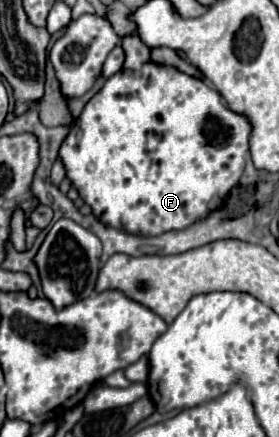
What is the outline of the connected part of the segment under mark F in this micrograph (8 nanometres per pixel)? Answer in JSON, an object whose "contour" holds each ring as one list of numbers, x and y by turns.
{"contour":[[146,62,136,72,122,68,114,76,106,78,104,86,88,100,82,114,72,124,68,136,62,140,60,150,58,150,58,158,62,160,62,164,66,168,66,178,72,182,72,186,76,186,80,198,92,208,92,214,100,222,104,222,104,224,108,224,108,226,112,226,116,230,122,230,126,234,160,236,160,234,170,232,170,230,186,230,194,222,208,218,212,214,212,210,218,210,224,204,226,196,232,192,232,188,238,186,240,176,244,172,246,156,248,156,248,148,250,148,250,132,252,132,252,126,250,126,248,118,244,114,238,114,238,112,230,110,228,104,224,102,222,94,218,90,214,90,212,86,208,86,204,80,188,76,188,74,176,70,174,66]]}

